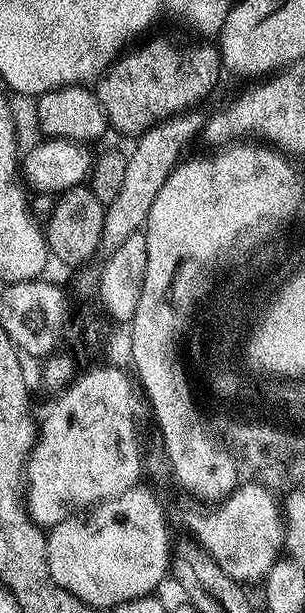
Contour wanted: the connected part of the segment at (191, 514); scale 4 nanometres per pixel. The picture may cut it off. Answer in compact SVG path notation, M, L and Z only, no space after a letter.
M247 481L240 484L236 489L230 492L223 500L212 504L211 509L207 509L208 504L203 501L193 501L192 496L184 490L178 490L177 504L171 508L171 528L172 534L179 537L186 530L196 541L196 544L209 555L211 560L215 562L219 570L226 576L233 580L237 580L244 585L250 583L258 584L260 582L259 576L255 574L253 563L255 559L262 557L262 551L267 547L267 539L263 536L263 529L265 521L271 514L282 514L283 507L276 497L268 490L270 489L266 484L257 481Z

